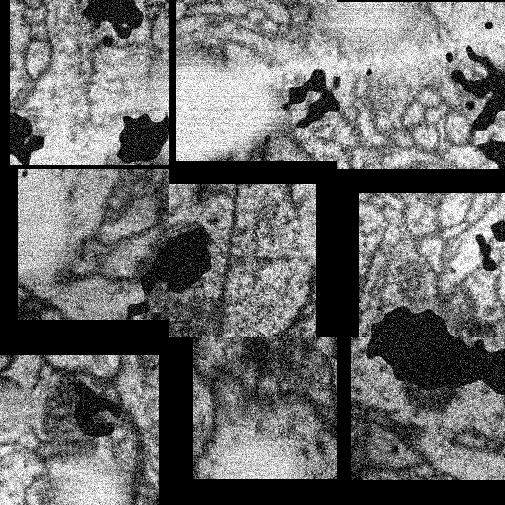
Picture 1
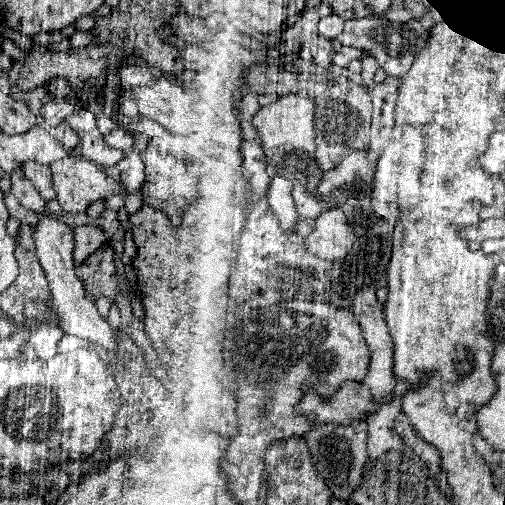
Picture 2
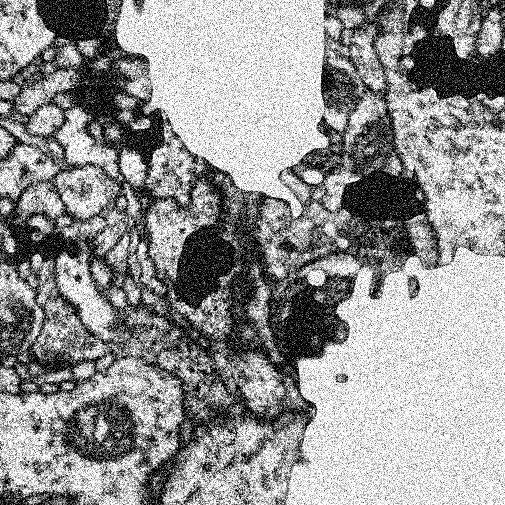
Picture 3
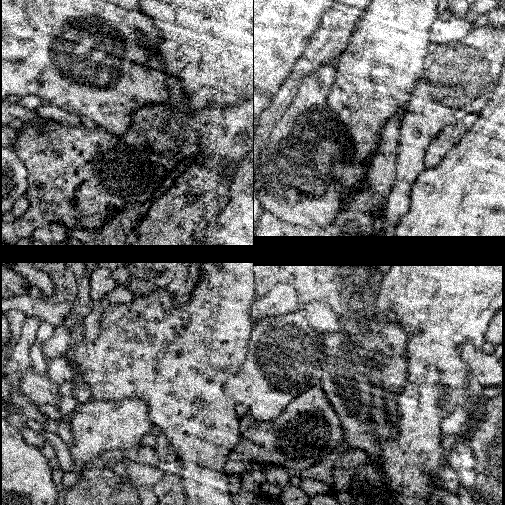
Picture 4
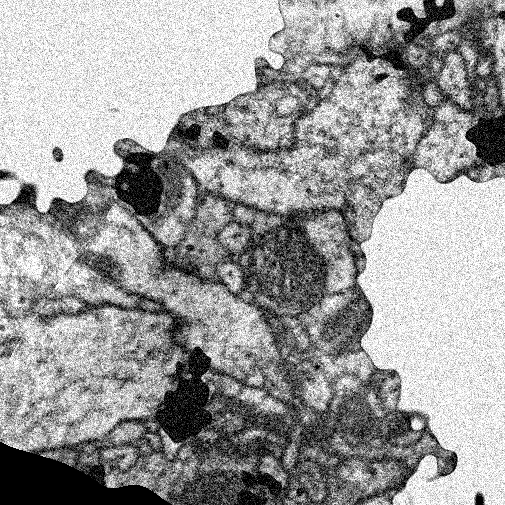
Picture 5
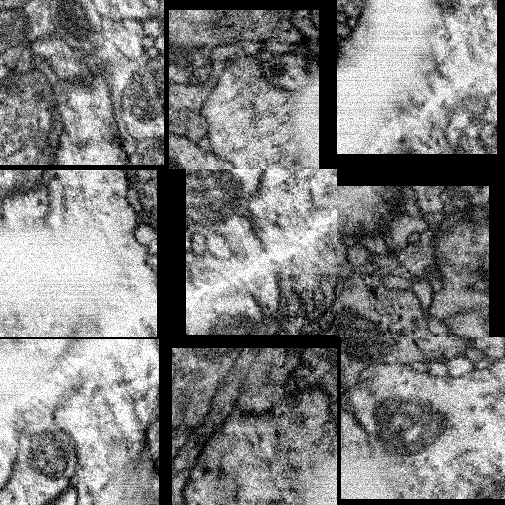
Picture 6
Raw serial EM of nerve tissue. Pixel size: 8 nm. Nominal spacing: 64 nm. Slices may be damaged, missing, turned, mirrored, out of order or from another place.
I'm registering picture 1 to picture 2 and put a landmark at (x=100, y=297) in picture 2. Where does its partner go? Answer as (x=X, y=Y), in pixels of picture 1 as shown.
(x=401, y=297)

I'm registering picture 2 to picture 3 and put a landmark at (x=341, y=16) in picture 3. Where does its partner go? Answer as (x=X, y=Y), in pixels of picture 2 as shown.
(x=378, y=53)

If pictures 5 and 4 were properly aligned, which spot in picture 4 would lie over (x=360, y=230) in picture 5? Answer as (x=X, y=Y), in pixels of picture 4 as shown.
(x=225, y=398)

